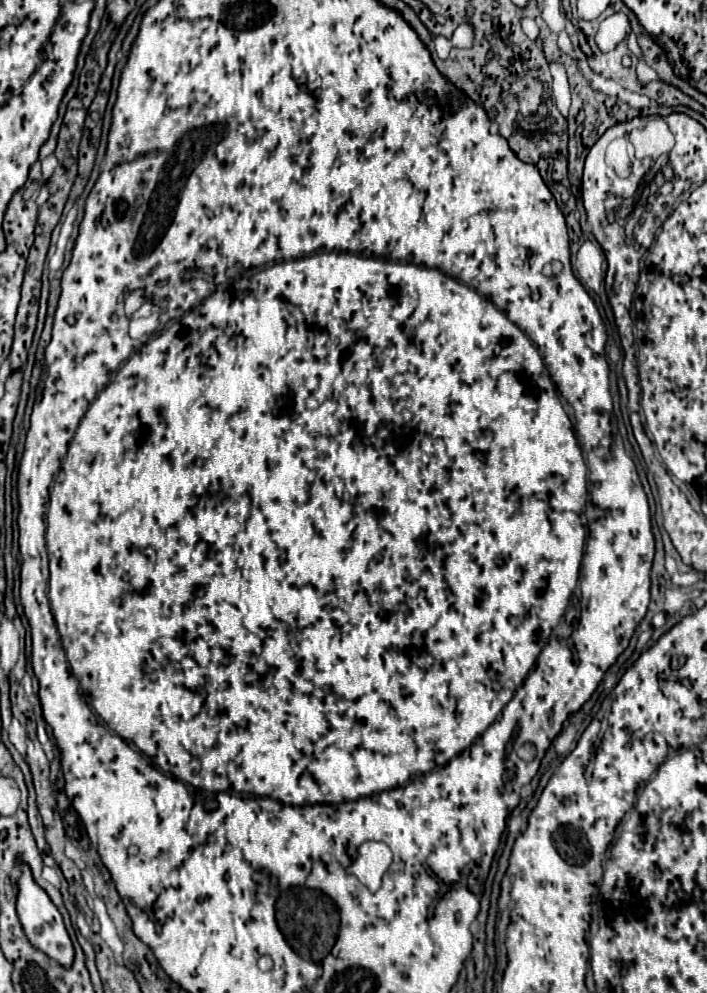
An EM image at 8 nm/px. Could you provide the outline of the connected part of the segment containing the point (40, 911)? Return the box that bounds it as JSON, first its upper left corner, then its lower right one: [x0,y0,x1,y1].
[16,863,74,967]

